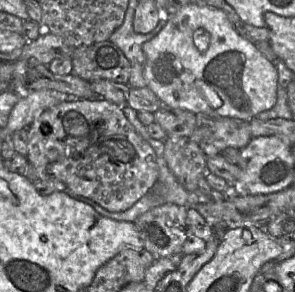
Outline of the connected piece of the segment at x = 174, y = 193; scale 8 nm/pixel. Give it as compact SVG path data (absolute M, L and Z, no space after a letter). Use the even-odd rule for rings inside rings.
M119 105L119 108L123 111L124 115L127 117L127 119L130 121L130 123L134 126L135 130L140 134L140 136L145 139L155 150L155 153L157 155L157 163L159 167L159 179L156 182L156 184L153 186L154 191L150 191L147 195L143 196L140 200L138 200L132 207L125 211L119 211L119 212L111 212L107 209L103 208L101 205L96 203L95 201L86 198L84 196L75 194L68 188L65 190L65 193L85 204L89 204L91 207L93 207L99 214L105 217L109 217L114 220L121 220L121 221L128 221L128 222L134 222L139 216L144 214L146 211L163 205L165 203L174 203L180 206L185 206L186 208L193 208L196 204L200 203L207 203L213 201L211 195L205 195L202 192L200 192L198 189L195 191L188 191L185 189L180 182L177 180L175 175L171 172L171 170L168 167L167 161L164 156L164 150L165 150L165 143L162 140L157 140L152 138L147 129L146 126L139 120L138 113L133 108L129 107L128 105Z

